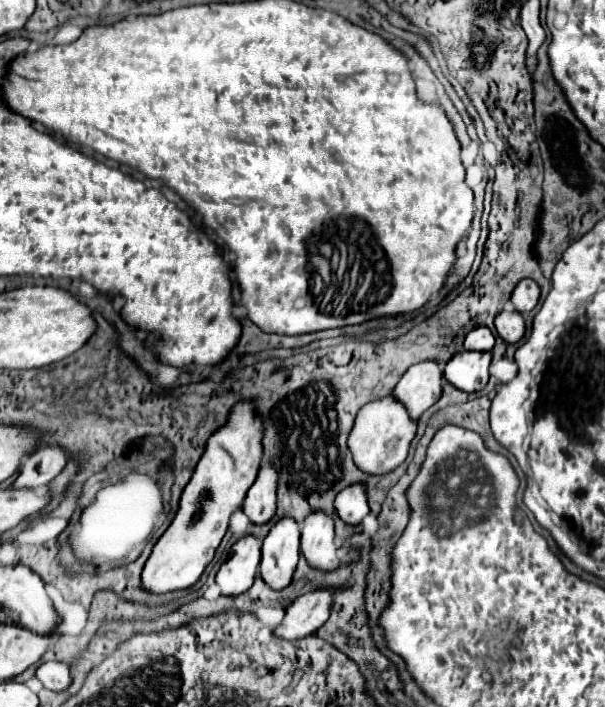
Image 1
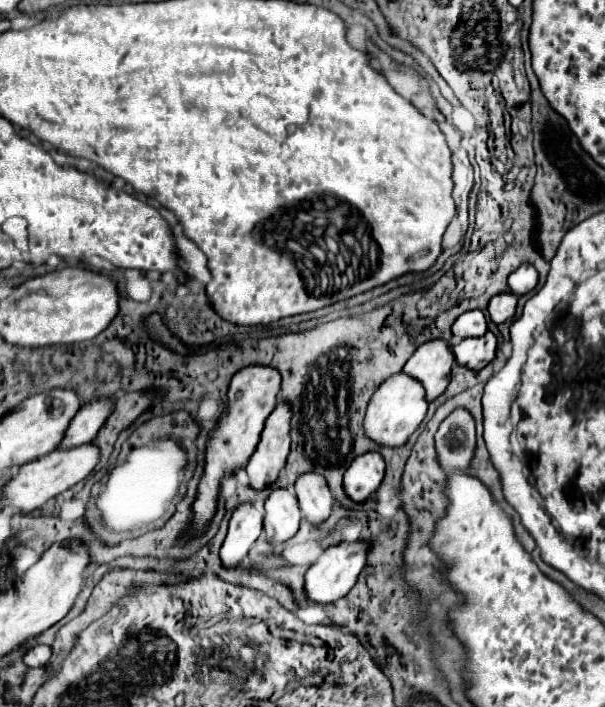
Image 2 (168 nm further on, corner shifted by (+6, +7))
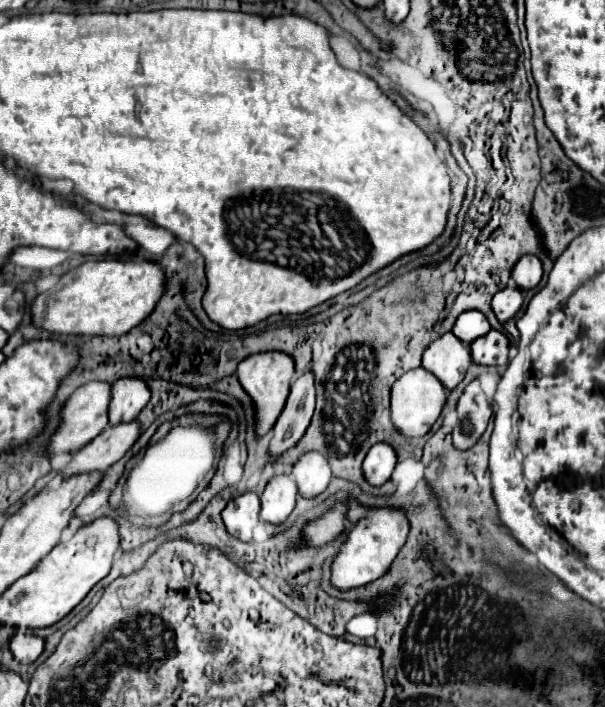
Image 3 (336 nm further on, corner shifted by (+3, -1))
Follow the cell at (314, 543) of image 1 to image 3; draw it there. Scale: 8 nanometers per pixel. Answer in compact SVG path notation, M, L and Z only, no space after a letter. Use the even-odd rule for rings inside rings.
M306 452L294 462L292 476L298 484L298 492L306 498L312 498L326 490L332 470L322 452Z

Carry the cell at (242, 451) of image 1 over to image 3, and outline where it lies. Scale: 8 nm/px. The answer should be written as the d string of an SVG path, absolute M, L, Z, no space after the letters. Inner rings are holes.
M276 350L274 352L258 352L258 354L244 358L238 364L236 372L238 372L240 384L244 386L244 390L252 396L252 400L256 404L256 420L258 420L256 432L260 436L264 436L274 426L274 422L278 420L278 416L286 404L286 398L290 392L290 380L294 378L294 358L286 352L276 352Z

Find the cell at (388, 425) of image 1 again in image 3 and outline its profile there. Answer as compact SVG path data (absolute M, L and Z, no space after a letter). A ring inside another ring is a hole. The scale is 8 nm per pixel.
M422 366L404 372L392 386L392 422L406 436L424 436L426 432L430 432L444 404L446 404L444 384L432 372L424 370Z

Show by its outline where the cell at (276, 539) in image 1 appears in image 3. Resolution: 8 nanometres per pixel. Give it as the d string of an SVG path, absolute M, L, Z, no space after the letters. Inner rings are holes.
M274 476L268 480L264 492L260 494L260 512L258 516L266 522L282 524L296 504L296 482L290 476Z

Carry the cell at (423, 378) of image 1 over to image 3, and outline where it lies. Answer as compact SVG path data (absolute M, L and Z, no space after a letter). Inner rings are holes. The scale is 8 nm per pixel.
M452 332L442 334L426 348L422 356L422 368L428 368L448 392L462 382L470 364L470 346L458 340Z

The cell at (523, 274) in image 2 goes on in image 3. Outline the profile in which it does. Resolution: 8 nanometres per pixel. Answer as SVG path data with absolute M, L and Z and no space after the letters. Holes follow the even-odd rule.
M522 256L516 266L512 268L512 280L516 282L518 288L530 290L542 280L542 262L538 256Z

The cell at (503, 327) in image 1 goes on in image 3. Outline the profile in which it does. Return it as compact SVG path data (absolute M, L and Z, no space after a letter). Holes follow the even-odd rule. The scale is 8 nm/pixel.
M506 286L492 298L492 310L500 322L510 320L522 306L522 292L518 286Z

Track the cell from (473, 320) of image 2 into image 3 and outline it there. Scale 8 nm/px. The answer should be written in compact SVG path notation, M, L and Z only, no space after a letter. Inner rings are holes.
M466 310L458 316L452 332L464 340L464 344L470 344L474 342L478 336L484 336L488 330L490 330L490 322L488 318L480 312L480 310Z

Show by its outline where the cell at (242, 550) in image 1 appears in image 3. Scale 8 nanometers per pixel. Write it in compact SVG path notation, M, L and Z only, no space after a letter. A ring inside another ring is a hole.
M244 492L232 498L222 510L222 520L226 530L242 542L252 540L252 530L258 522L260 498L256 492Z

